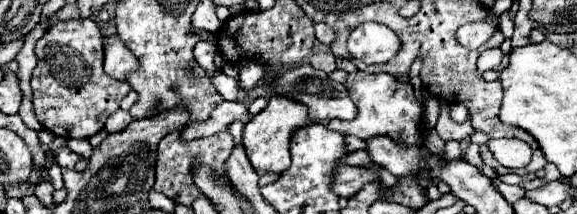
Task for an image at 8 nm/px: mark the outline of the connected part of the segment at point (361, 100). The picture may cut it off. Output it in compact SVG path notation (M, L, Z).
M357 71L355 75L349 75L345 81L345 87L349 91L349 97L355 101L359 113L355 121L343 121L332 119L327 123L327 129L343 133L343 135L355 135L355 137L373 137L373 135L389 135L395 141L407 143L407 145L419 145L421 143L421 119L423 119L423 105L417 101L411 83L401 83L399 79L377 73L369 75L363 71Z

